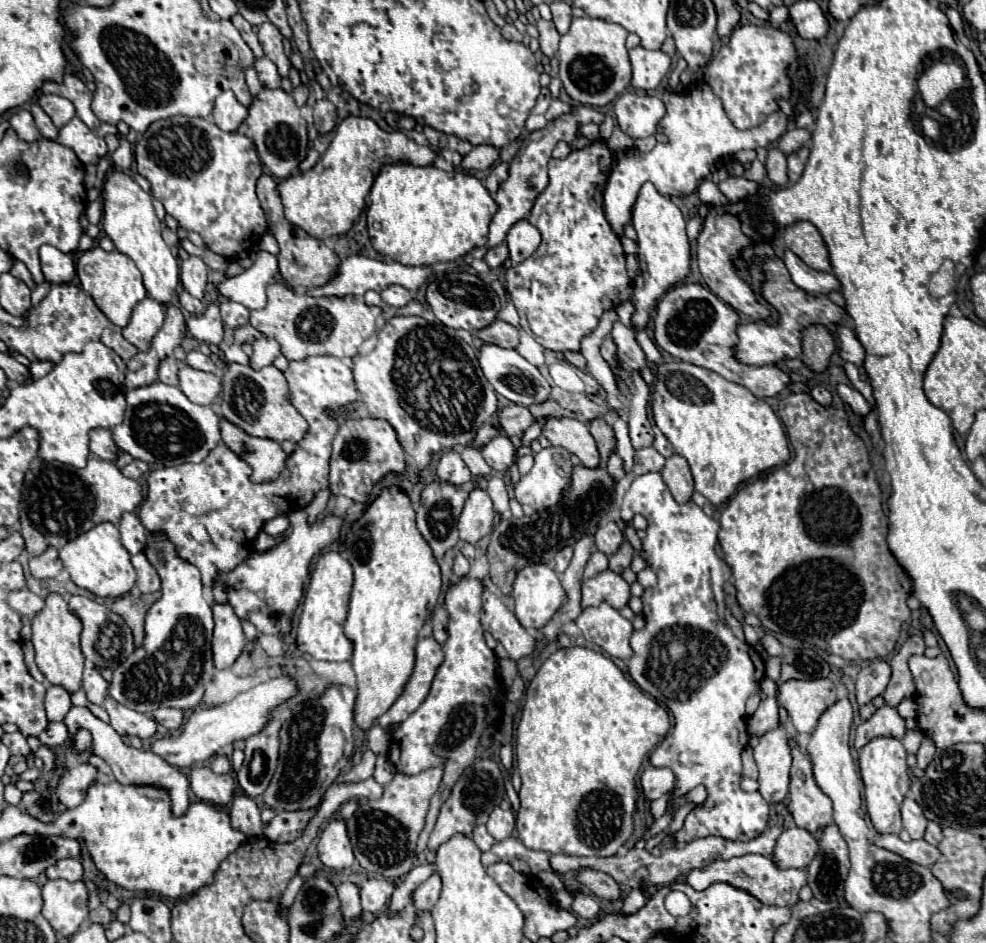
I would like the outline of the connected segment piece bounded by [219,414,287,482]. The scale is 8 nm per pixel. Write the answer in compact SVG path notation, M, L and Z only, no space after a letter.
M221 414L219 420L223 444L251 466L253 482L271 482L281 474L287 454L275 440L251 436Z

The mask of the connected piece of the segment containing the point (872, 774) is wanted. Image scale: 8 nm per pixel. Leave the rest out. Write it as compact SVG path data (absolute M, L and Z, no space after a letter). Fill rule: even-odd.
M873 738L859 750L859 768L865 784L865 802L869 818L877 832L899 834L901 832L901 804L909 792L911 778L907 774L907 752L897 738Z

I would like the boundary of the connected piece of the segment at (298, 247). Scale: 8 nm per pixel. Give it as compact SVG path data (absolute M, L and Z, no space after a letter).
M263 174L257 182L257 196L261 200L261 206L267 214L267 222L269 222L269 228L275 236L275 240L279 242L279 272L283 276L283 280L291 286L291 288L301 288L301 290L309 290L309 288L317 288L317 286L323 286L327 284L341 260L339 256L323 242L323 240L317 240L317 238L311 238L307 232L303 232L301 228L297 226L291 226L285 216L283 216L283 204L281 204L281 198L279 198L279 192L277 192L277 182L269 176L269 174Z

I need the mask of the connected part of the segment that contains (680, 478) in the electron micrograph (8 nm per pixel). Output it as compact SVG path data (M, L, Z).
M677 454L667 458L665 468L663 468L661 474L663 474L663 480L669 486L675 502L685 504L685 502L691 500L691 494L693 494L693 476L691 476L689 464L687 464L685 458L681 458Z

